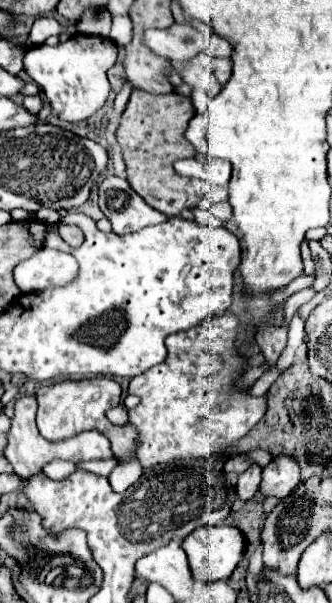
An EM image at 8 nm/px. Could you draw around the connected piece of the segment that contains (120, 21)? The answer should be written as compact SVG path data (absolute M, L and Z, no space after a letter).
M112 16L109 38L117 46L123 46L123 44L131 42L131 20L129 20L129 16Z

